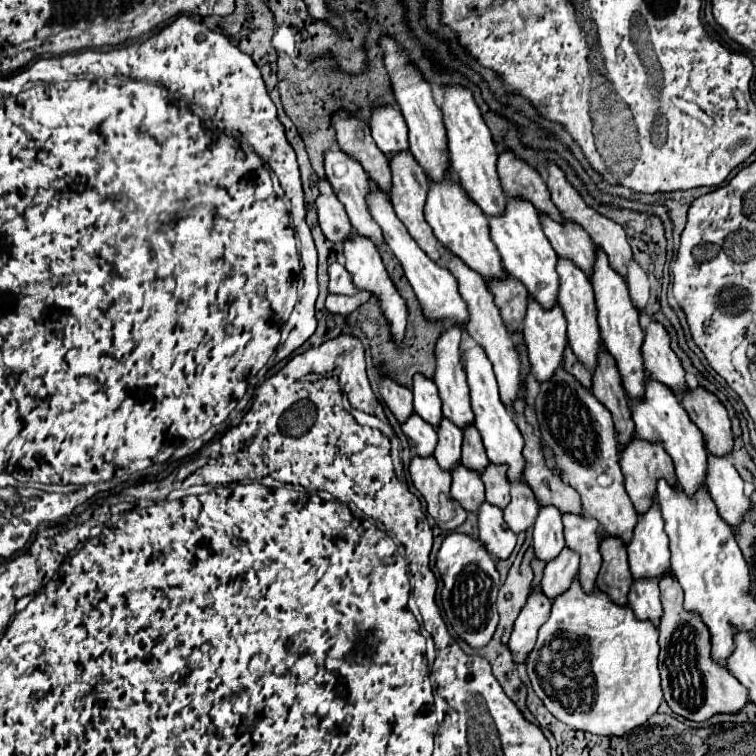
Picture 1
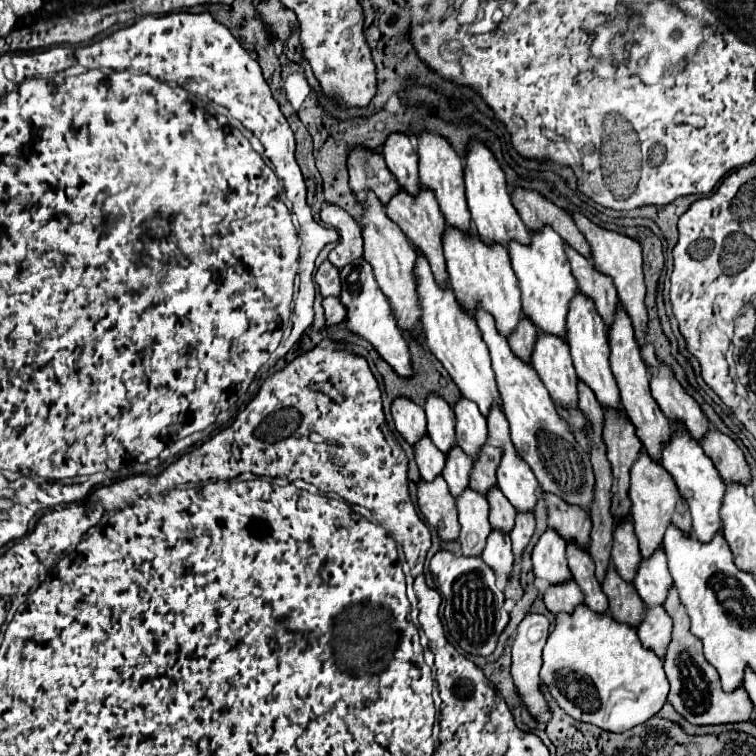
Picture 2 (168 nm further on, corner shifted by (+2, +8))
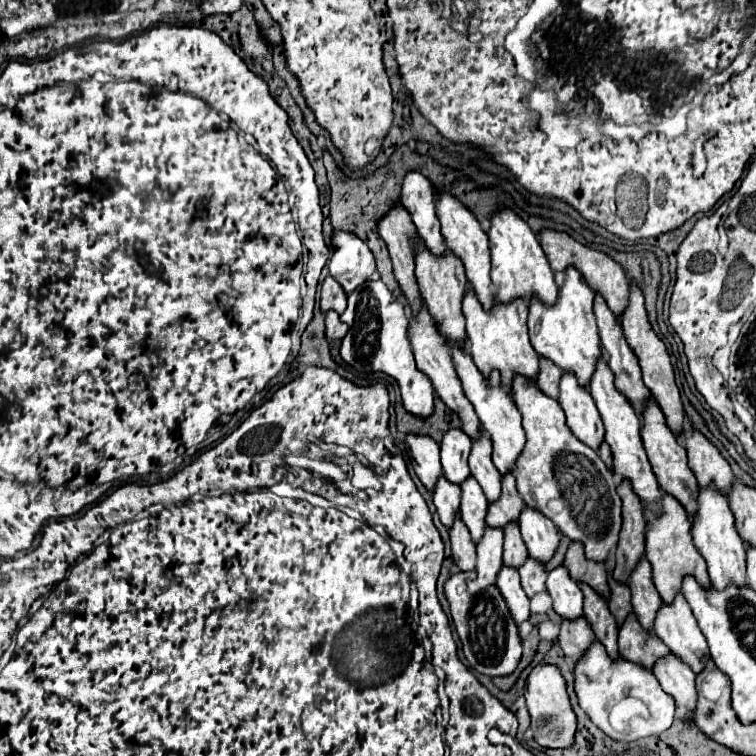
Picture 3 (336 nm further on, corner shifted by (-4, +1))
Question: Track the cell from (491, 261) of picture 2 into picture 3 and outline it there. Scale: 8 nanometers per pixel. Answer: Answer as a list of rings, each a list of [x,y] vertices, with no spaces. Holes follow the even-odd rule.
[[[469,289],[467,297],[463,299],[463,313],[467,319],[469,353],[477,369],[483,373],[483,377],[489,377],[491,371],[499,371],[501,385],[509,395],[513,395],[511,381],[517,375],[523,375],[535,383],[539,375],[539,355],[529,343],[529,333],[527,333],[529,307],[525,301],[513,301],[511,305],[495,305],[491,311],[485,311],[483,305],[479,305],[473,289]]]

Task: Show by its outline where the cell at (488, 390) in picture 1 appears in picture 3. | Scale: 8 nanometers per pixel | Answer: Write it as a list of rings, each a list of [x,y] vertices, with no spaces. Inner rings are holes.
[[[525,507],[523,517],[519,517],[519,527],[529,549],[529,557],[539,561],[541,565],[549,563],[559,547],[559,531],[555,529],[555,525],[535,509]]]

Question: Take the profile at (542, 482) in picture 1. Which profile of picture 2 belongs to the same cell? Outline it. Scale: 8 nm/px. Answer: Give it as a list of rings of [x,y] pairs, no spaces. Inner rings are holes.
[[[541,492],[541,496],[547,504],[549,526],[555,528],[565,540],[575,538],[579,542],[579,546],[587,546],[591,520],[589,520],[589,514],[583,510],[583,506],[567,504],[565,500],[557,498],[551,492]]]

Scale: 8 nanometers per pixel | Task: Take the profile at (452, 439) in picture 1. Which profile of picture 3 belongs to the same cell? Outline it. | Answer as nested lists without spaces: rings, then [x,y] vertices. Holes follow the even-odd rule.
[[[469,477],[469,479],[461,485],[461,493],[463,493],[463,497],[461,497],[461,501],[463,501],[461,515],[463,515],[463,517],[461,517],[461,519],[463,519],[463,523],[467,525],[467,529],[471,531],[473,541],[479,543],[481,537],[483,537],[483,533],[485,533],[485,527],[487,527],[485,515],[487,515],[489,503],[487,503],[487,499],[483,497],[483,491],[479,489],[479,483],[477,483],[473,477]]]

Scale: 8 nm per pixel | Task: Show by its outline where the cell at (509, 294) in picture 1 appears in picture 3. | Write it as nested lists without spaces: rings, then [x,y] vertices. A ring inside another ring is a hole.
[[[541,357],[541,371],[537,377],[537,387],[551,399],[559,399],[559,379],[561,369],[557,365],[551,365],[545,357]]]

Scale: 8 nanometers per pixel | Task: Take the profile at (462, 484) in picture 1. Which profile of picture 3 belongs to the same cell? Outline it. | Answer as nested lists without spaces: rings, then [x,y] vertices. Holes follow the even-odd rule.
[[[487,527],[483,541],[477,545],[477,579],[471,583],[471,593],[479,595],[487,587],[497,583],[497,575],[503,567],[503,533]]]

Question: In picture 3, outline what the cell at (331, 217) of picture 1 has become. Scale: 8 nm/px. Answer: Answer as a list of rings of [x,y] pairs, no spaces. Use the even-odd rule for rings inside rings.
[[[335,233],[329,271],[343,291],[351,293],[369,281],[375,271],[375,259],[359,237],[351,233]]]

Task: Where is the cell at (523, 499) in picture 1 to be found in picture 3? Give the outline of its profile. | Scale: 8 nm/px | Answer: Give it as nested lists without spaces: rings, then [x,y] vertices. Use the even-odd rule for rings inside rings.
[[[527,559],[525,565],[519,569],[519,575],[521,575],[521,585],[523,585],[523,591],[527,593],[527,597],[531,599],[533,595],[537,593],[543,593],[547,591],[547,571],[533,559]]]

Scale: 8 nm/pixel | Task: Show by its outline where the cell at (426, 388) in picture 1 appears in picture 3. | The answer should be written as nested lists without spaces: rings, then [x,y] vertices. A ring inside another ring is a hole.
[[[449,429],[441,441],[441,465],[447,481],[461,485],[469,479],[469,459],[471,439],[461,429]]]

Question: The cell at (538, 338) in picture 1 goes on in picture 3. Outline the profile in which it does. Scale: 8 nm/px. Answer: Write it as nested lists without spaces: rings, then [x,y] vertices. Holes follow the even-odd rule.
[[[563,373],[561,385],[559,385],[559,405],[565,411],[567,417],[567,427],[571,433],[597,451],[603,443],[605,437],[605,427],[599,417],[599,411],[595,407],[593,397],[589,391],[585,391],[581,385],[577,385],[575,377],[571,373]]]

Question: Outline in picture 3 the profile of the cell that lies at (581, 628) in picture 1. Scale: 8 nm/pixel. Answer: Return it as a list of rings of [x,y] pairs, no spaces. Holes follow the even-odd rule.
[[[599,641],[589,647],[585,657],[575,667],[575,691],[581,709],[603,733],[615,741],[637,741],[641,737],[661,735],[675,719],[675,705],[671,705],[671,697],[663,693],[655,675],[625,659],[611,661]],[[587,679],[593,679],[589,691]]]

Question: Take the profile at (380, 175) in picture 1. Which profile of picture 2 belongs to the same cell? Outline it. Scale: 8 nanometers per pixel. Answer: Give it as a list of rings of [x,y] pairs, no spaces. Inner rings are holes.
[[[353,146],[347,156],[347,168],[349,168],[349,186],[357,194],[357,200],[365,200],[365,190],[373,190],[383,204],[389,202],[393,194],[399,190],[397,178],[391,174],[391,170],[385,166],[385,160],[377,150],[371,150],[367,146]]]

